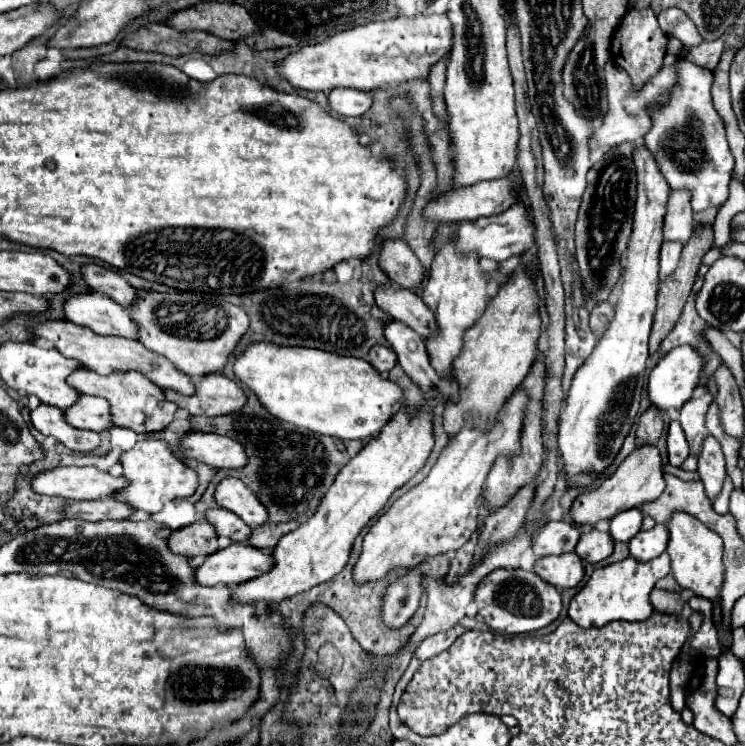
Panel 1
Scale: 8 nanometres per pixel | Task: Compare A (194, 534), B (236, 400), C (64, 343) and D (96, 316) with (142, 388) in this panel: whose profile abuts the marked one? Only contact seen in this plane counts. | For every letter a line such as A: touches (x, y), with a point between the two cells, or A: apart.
A: apart
B: touches (168, 399)
C: touches (123, 371)
D: apart

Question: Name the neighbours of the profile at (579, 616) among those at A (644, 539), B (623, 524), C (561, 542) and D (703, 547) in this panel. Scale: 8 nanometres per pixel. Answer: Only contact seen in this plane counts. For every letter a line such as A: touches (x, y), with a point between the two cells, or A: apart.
A: touches (646, 561)
B: apart
C: apart
D: touches (669, 560)

